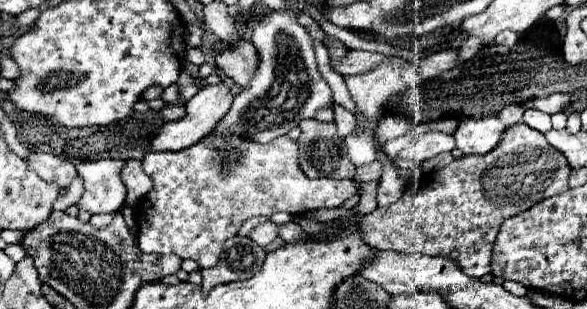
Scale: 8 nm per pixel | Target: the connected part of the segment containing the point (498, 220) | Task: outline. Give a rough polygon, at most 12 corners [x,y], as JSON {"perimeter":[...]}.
{"perimeter":[[510,126],[360,218],[374,250],[480,278],[506,218],[566,192],[570,166]]}

